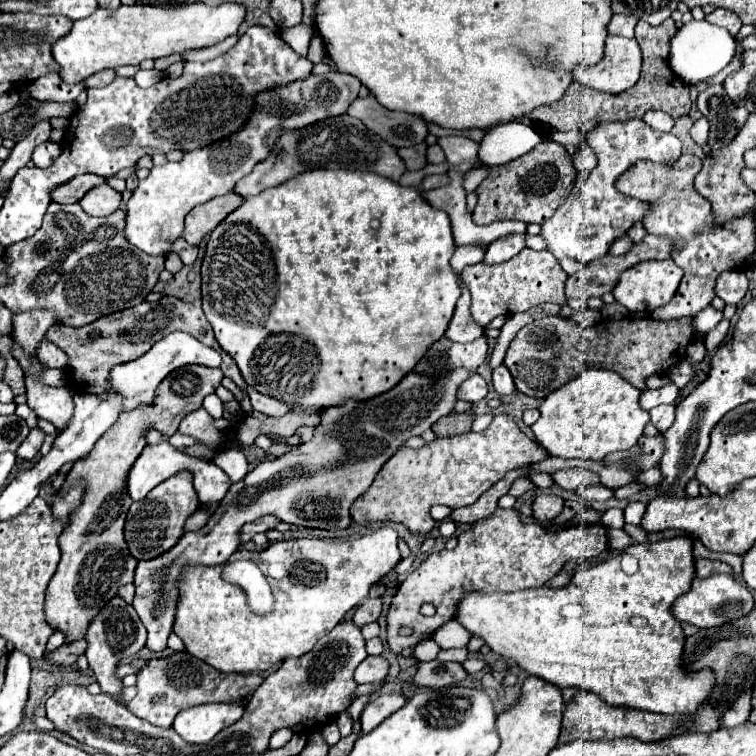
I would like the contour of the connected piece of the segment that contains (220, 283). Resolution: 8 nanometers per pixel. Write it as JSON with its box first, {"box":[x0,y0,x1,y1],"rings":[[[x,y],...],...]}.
{"box":[201,169,461,409],"rings":[[[315,169],[289,179],[287,183],[267,189],[255,197],[247,197],[233,213],[229,213],[211,233],[207,251],[201,265],[203,279],[203,311],[215,331],[215,339],[239,365],[243,379],[263,395],[283,399],[289,405],[303,405],[325,409],[341,405],[347,399],[371,399],[381,391],[389,391],[403,375],[407,375],[417,359],[421,359],[431,343],[443,337],[455,303],[461,295],[457,275],[449,261],[455,251],[449,215],[443,209],[433,209],[423,199],[423,193],[415,187],[403,187],[387,177],[373,171],[351,171],[351,169]]]}

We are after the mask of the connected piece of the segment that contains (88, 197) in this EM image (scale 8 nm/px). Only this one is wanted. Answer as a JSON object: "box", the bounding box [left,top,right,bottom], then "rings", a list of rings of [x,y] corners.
{"box":[79,183,121,217],"rings":[[[101,183],[85,193],[85,197],[79,201],[85,213],[93,217],[105,217],[111,215],[121,207],[121,193],[111,189],[107,183]]]}

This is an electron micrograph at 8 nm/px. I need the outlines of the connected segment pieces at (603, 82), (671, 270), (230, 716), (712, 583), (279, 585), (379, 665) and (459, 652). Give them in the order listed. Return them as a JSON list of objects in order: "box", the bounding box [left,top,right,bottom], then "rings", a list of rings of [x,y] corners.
[{"box":[573,37,641,93],"rings":[[[607,37],[605,55],[597,65],[577,65],[573,77],[577,83],[603,93],[623,93],[639,81],[641,51],[635,39]]]},{"box":[613,259,683,315],"rings":[[[667,259],[667,261],[643,261],[643,263],[639,263],[639,265],[635,265],[635,267],[621,273],[619,283],[613,289],[613,297],[629,313],[645,313],[645,315],[649,315],[651,311],[655,311],[657,307],[667,305],[673,299],[681,279],[683,279],[683,269],[677,267],[673,259]]]},{"box":[173,703,243,745],"rings":[[[209,703],[183,709],[173,729],[183,737],[185,743],[191,745],[207,745],[221,729],[229,727],[237,719],[241,719],[243,707],[237,703]]]},{"box":[671,575,755,629],"rings":[[[711,575],[707,579],[695,577],[691,583],[691,589],[675,599],[675,603],[671,605],[671,611],[673,611],[673,617],[681,623],[689,623],[699,629],[709,629],[709,627],[721,627],[729,621],[741,619],[749,615],[753,607],[755,607],[753,595],[745,585],[737,583],[733,575]]]},{"box":[173,527,401,673],"rings":[[[381,527],[357,539],[293,539],[271,543],[263,551],[239,549],[235,551],[235,555],[231,555],[229,561],[235,559],[249,559],[259,565],[273,589],[275,609],[265,617],[251,613],[251,609],[243,601],[243,589],[221,579],[223,565],[195,567],[191,571],[185,571],[183,575],[173,631],[183,639],[185,649],[191,651],[191,655],[203,659],[223,673],[263,673],[275,663],[309,653],[323,635],[327,635],[337,623],[341,623],[345,615],[369,595],[371,585],[387,575],[399,563],[401,555],[397,549],[397,531],[393,527]]]},{"box":[355,657,389,683],"rings":[[[367,657],[357,669],[355,669],[355,681],[357,683],[371,683],[385,679],[389,671],[389,663],[383,657]]]},{"box":[439,649,467,663],"rings":[[[445,649],[439,653],[439,659],[441,661],[457,661],[457,663],[463,663],[467,659],[467,649]]]}]

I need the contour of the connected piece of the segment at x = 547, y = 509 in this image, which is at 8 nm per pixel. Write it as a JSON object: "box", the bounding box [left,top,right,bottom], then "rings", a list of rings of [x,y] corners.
{"box":[533,495,563,523],"rings":[[[537,495],[535,501],[533,501],[533,517],[539,521],[539,523],[547,523],[551,519],[555,519],[561,511],[563,511],[563,499],[557,497],[557,495]]]}

